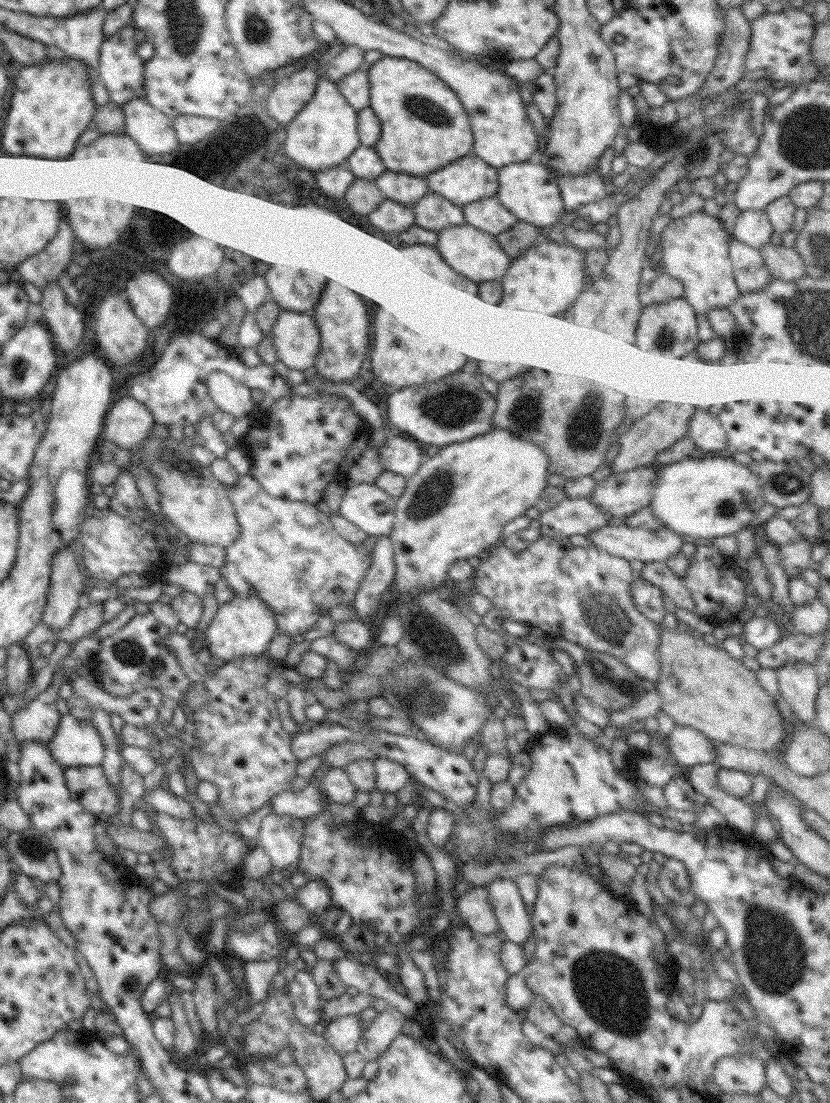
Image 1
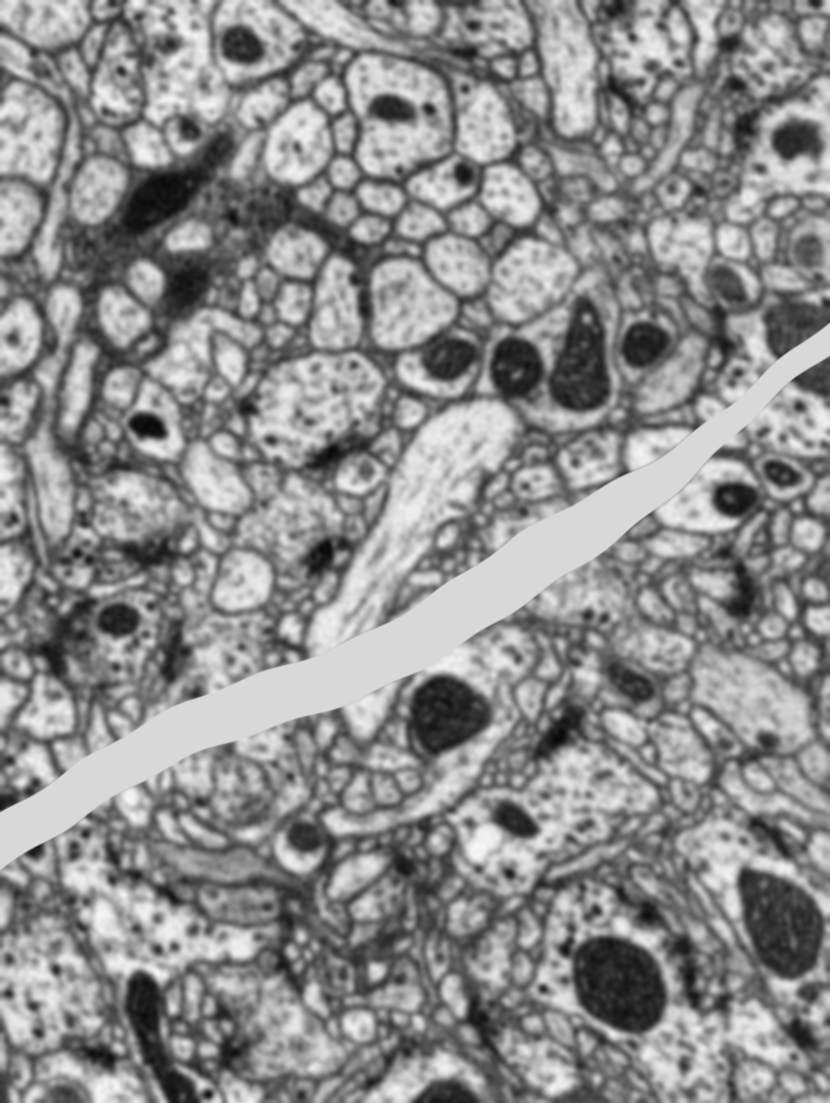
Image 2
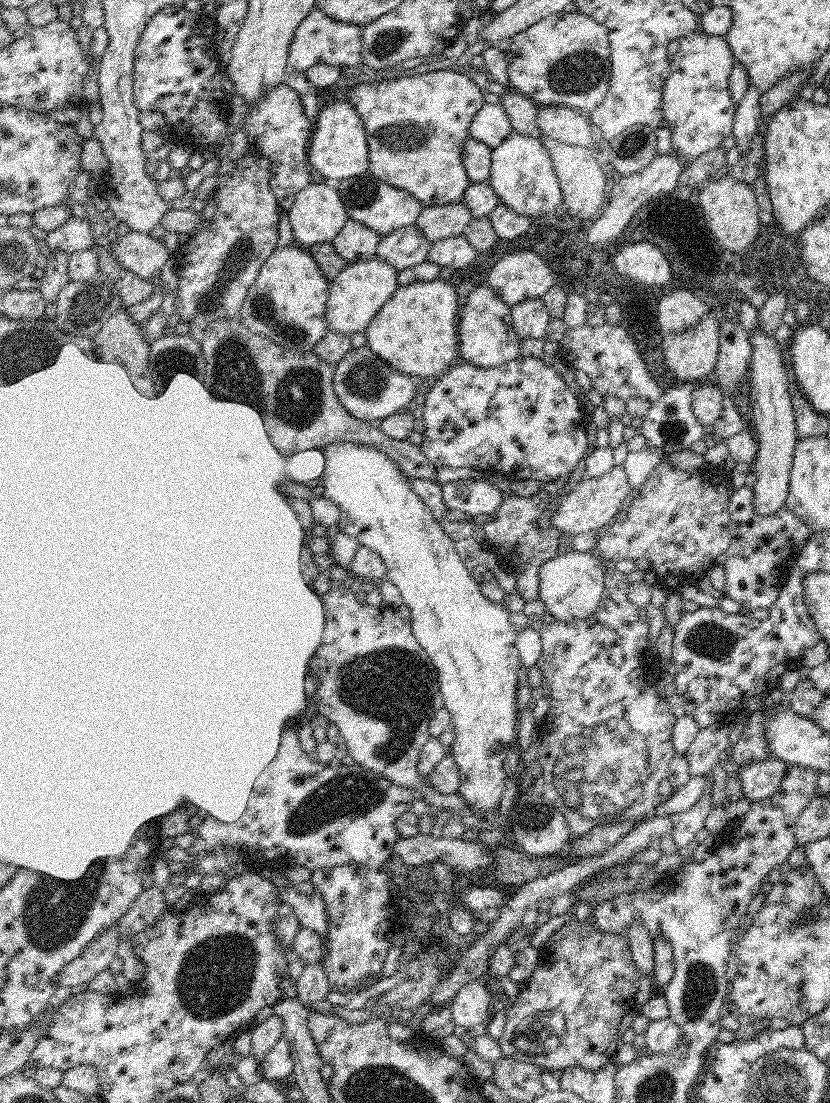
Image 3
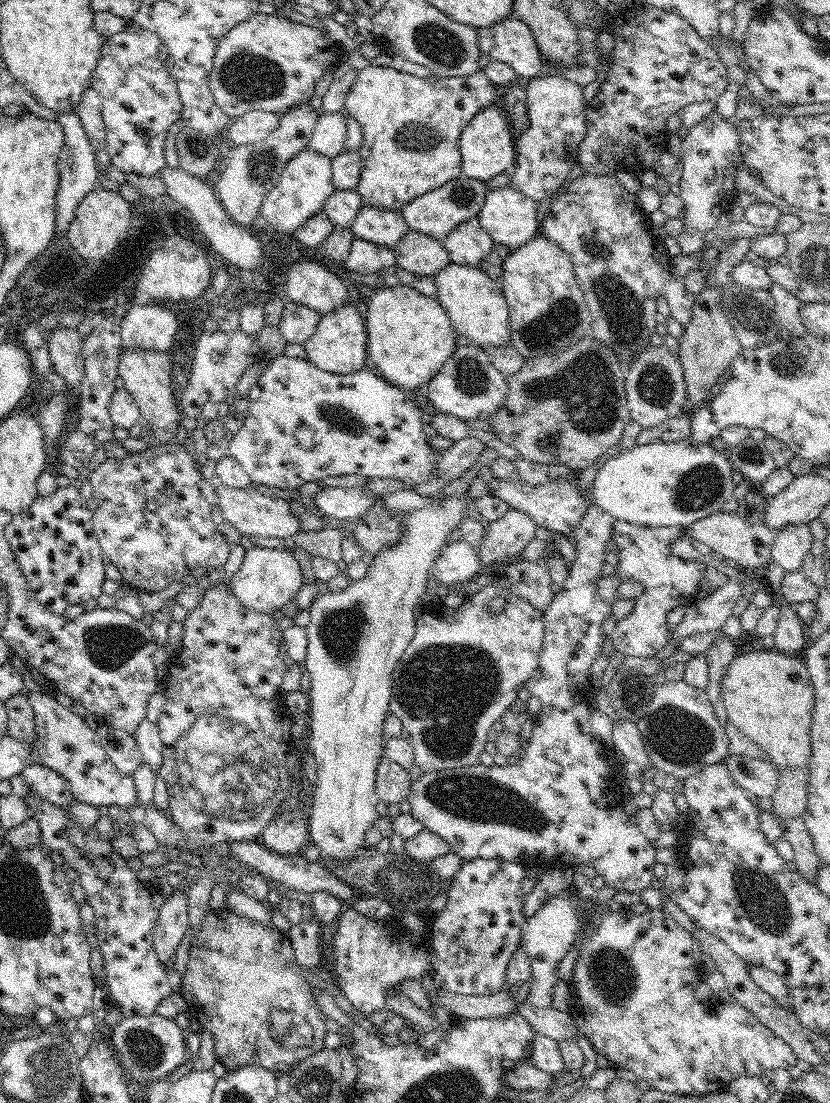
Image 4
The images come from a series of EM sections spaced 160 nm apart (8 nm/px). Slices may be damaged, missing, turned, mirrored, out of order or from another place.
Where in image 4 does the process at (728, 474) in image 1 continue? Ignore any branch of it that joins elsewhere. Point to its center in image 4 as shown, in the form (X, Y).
(668, 484)

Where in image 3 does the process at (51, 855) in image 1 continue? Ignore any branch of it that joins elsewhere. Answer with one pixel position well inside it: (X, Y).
(817, 821)

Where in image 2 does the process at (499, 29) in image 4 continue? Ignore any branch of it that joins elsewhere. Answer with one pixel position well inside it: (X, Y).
(498, 25)

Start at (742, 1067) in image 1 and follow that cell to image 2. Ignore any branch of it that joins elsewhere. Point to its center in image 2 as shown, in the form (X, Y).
(751, 1079)

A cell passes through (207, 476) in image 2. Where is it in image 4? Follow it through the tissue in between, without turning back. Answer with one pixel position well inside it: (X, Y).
(257, 515)

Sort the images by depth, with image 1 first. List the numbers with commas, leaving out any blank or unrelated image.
1, 2, 3, 4

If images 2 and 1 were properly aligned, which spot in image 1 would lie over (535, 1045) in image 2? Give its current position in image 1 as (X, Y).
(527, 1055)

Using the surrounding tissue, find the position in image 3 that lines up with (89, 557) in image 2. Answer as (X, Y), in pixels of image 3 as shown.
(731, 572)

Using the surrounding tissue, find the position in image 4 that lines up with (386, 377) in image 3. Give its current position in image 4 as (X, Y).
(443, 377)

